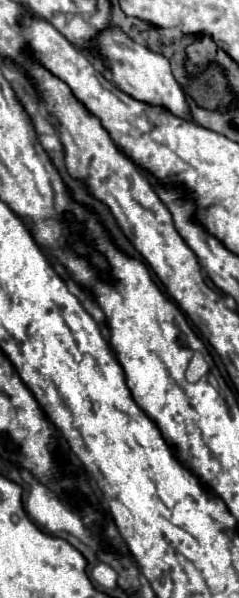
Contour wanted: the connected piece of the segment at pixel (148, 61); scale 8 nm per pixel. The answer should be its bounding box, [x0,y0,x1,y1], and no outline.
[99,27,193,121]

